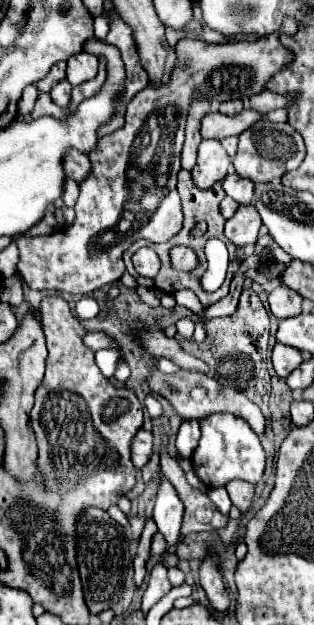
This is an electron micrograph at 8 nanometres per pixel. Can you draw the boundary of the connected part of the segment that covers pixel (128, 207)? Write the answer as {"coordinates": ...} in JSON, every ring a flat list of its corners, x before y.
{"coordinates":[[285,18,281,29,258,41,238,41,238,43,206,43,200,39,180,39,176,43,176,65,170,73,168,83,158,83,158,87,148,85,128,103,126,123,122,129,114,131,108,137,102,137,100,143,90,151,92,171,84,181,78,183,80,197,74,205,76,217,70,227,58,229,42,237,22,237,16,241,20,249,18,273,30,289,40,291,62,291,72,295,88,295,104,285,118,281,124,273,122,253,138,239,148,239,152,243,164,243,182,229,182,211,180,197,176,191,176,175,180,171,180,151,184,143,184,125,188,109,196,99,206,101,230,101,234,97,256,95,264,89,266,79,274,75,280,67,286,65,290,53,278,41,282,33,294,34,298,30,293,19]]}

